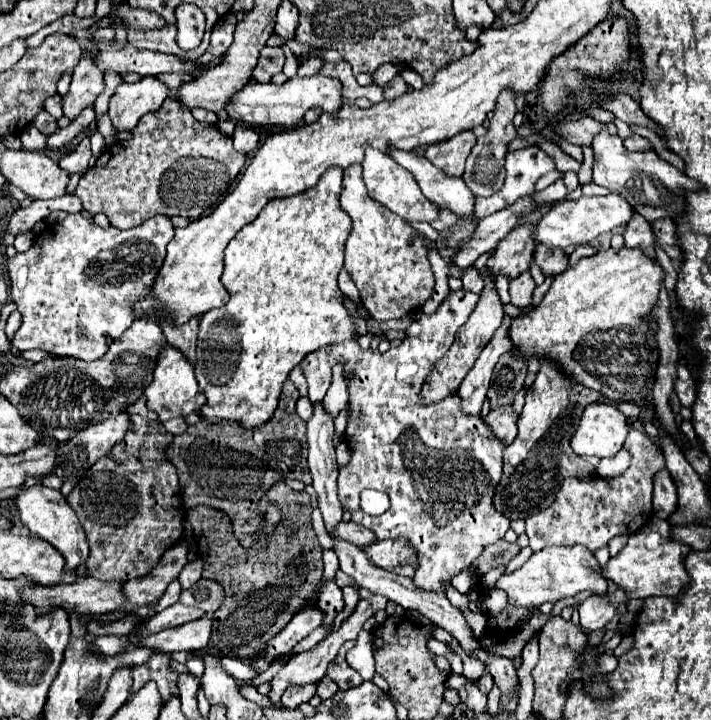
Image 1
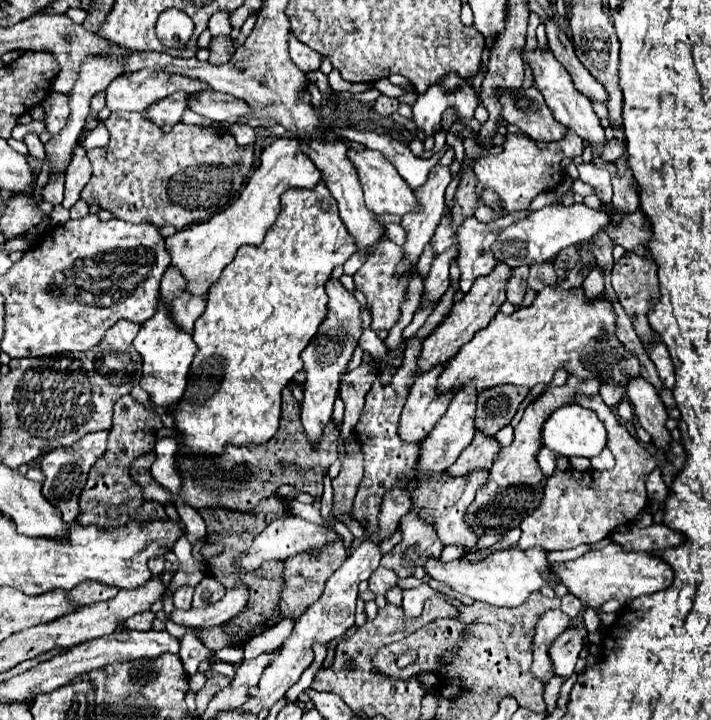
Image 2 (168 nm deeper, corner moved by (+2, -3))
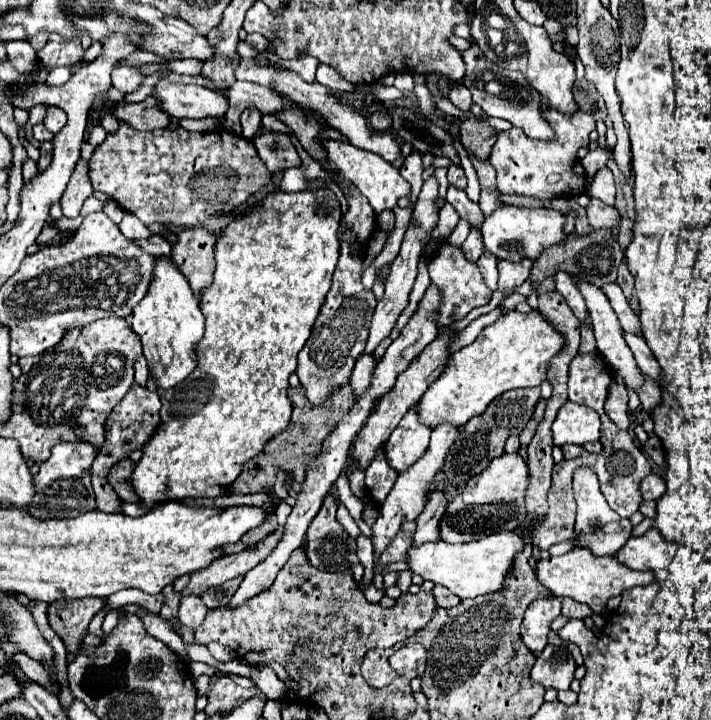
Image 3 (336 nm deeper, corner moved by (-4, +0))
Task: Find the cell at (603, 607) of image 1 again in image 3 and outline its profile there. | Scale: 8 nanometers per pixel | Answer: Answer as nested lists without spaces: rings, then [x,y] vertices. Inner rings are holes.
[[[546,646],[542,654],[536,656],[536,662],[530,670],[532,682],[554,688],[554,690],[568,690],[570,682],[574,680],[576,664],[570,658],[568,650],[564,646]]]

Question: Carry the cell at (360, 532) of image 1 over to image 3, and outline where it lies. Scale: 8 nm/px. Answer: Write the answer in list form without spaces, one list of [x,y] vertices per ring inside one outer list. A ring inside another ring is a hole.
[[[278,528],[276,532],[266,536],[256,550],[228,554],[222,560],[216,560],[214,564],[210,564],[210,568],[206,568],[202,572],[194,572],[194,576],[190,576],[188,586],[182,590],[182,596],[190,596],[190,594],[200,596],[212,586],[220,586],[230,578],[244,576],[258,562],[262,562],[262,558],[266,558],[266,552],[270,552],[270,548],[274,548],[274,544],[278,544],[278,536],[282,536],[282,528]]]

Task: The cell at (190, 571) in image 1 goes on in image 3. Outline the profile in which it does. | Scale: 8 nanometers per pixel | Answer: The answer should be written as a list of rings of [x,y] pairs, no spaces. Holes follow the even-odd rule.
[[[182,596],[182,600],[180,600],[180,610],[178,610],[178,620],[180,620],[184,626],[196,630],[196,628],[202,624],[206,612],[208,612],[208,608],[206,608],[204,602],[200,600],[200,596]]]

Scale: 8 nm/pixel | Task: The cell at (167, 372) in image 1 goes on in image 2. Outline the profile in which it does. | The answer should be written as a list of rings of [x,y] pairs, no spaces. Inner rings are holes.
[[[160,305],[160,311],[148,323],[142,323],[140,333],[134,339],[136,351],[142,355],[142,381],[140,387],[150,395],[150,401],[166,411],[174,411],[178,403],[184,397],[186,391],[186,381],[188,381],[188,369],[196,353],[196,343],[192,341],[190,335],[180,331],[172,319],[168,319],[168,309]]]

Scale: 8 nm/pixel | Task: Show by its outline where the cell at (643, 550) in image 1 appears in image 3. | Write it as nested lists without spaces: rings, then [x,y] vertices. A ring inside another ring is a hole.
[[[574,548],[562,556],[548,556],[548,558],[538,560],[536,578],[550,592],[550,596],[554,596],[554,598],[568,596],[580,604],[588,604],[596,614],[602,614],[606,610],[608,598],[618,596],[626,588],[650,584],[650,580],[654,580],[654,576],[650,576],[650,572],[630,570],[624,564],[618,564],[618,560],[614,556],[598,558],[588,548]]]

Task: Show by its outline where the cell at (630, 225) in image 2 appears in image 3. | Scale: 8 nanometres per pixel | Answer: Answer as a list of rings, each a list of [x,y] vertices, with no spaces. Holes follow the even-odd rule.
[[[590,200],[586,206],[586,216],[592,228],[606,228],[604,224],[610,224],[610,228],[616,228],[620,224],[620,214],[614,206],[606,206],[600,200]]]

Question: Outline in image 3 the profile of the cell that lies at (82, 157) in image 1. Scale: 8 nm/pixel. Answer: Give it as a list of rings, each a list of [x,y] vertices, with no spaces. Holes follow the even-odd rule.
[[[80,160],[76,164],[76,170],[72,172],[66,192],[62,194],[62,200],[60,200],[62,214],[66,218],[76,218],[88,196],[92,196],[92,186],[90,186],[90,178],[88,178],[88,164],[84,160]]]

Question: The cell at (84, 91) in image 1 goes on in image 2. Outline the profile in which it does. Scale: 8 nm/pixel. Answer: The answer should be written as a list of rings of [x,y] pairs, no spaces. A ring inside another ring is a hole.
[[[50,91],[48,99],[44,99],[44,103],[42,103],[42,107],[46,111],[44,123],[46,123],[46,129],[50,135],[58,135],[66,127],[66,121],[70,115],[68,101],[70,101],[68,93],[56,93],[56,91]]]

